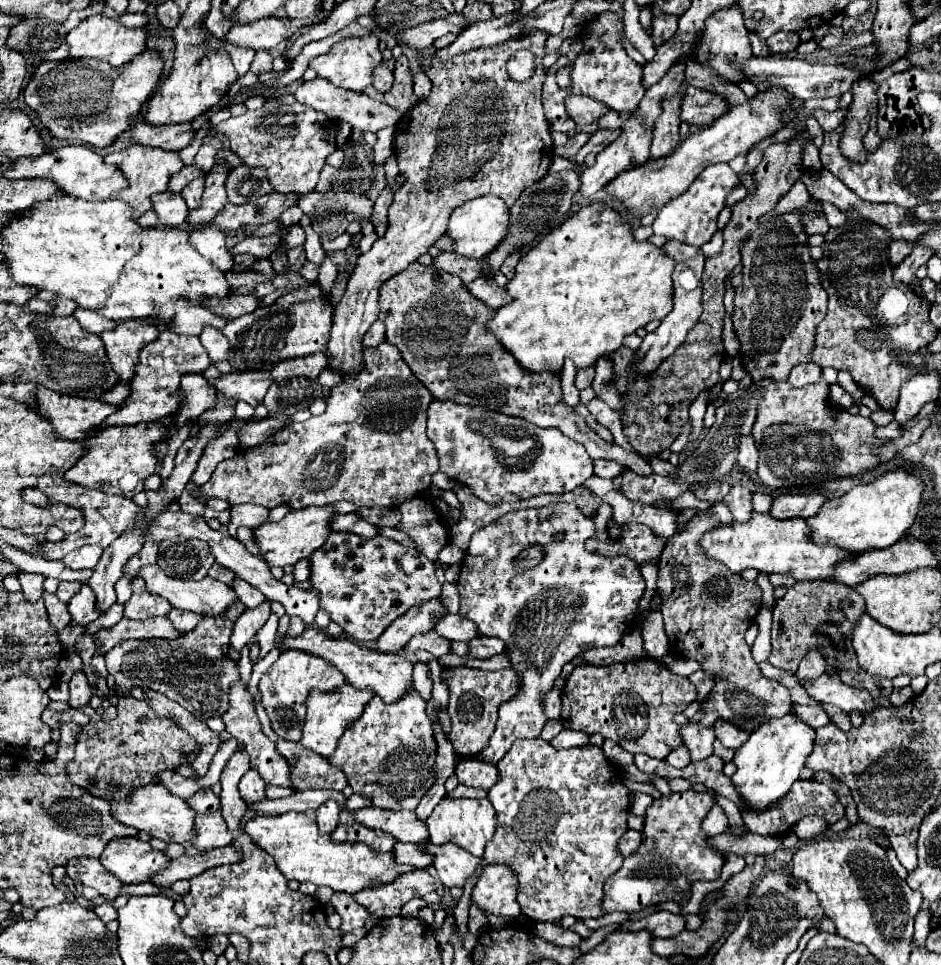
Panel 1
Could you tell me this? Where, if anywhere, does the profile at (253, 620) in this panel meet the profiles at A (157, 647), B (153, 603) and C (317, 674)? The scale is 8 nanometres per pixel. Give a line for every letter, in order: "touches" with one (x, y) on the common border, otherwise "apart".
A: touches (233, 624)
B: apart
C: apart

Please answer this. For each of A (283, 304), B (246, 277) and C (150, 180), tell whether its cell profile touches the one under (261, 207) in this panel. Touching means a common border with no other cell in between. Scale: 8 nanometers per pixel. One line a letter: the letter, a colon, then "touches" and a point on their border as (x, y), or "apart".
A: apart
B: apart
C: apart

